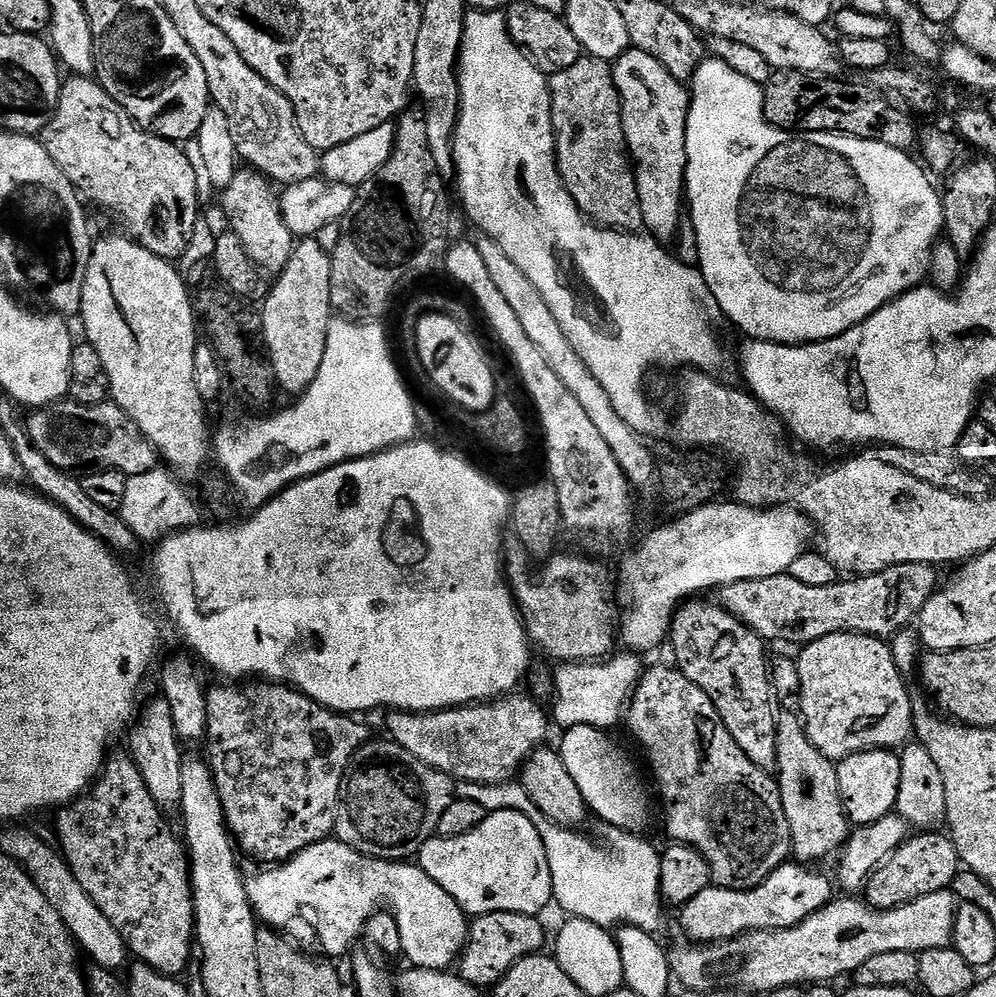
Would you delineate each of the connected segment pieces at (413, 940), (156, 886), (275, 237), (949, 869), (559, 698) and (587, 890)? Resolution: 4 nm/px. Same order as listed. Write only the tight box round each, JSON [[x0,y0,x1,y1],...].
[[246,838,469,972],[56,755,196,978],[218,170,297,274],[866,831,962,912],[552,652,644,731],[456,782,665,930]]

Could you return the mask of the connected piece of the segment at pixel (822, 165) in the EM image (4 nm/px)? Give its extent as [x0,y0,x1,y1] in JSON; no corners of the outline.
[684,58,944,346]

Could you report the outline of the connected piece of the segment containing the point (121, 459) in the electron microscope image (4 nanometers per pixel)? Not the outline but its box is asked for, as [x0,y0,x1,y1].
[26,398,158,477]

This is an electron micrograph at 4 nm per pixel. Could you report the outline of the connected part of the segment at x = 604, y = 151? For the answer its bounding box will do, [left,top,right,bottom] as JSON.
[548,54,644,234]

